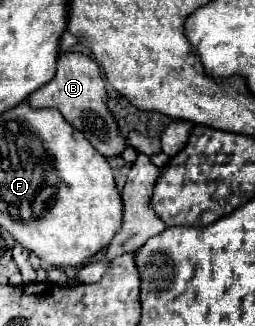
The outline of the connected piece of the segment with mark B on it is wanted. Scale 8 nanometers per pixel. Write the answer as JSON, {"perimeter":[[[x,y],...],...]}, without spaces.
{"perimeter":[[[61,53],[57,59],[57,73],[55,77],[41,89],[29,95],[29,105],[33,109],[41,107],[51,107],[61,111],[61,115],[79,131],[85,131],[87,139],[91,145],[105,157],[115,157],[121,155],[125,149],[125,139],[117,131],[117,123],[109,117],[107,109],[107,91],[105,83],[101,79],[101,69],[99,65],[87,57],[85,53]]]}

